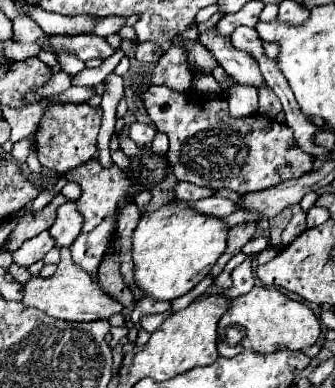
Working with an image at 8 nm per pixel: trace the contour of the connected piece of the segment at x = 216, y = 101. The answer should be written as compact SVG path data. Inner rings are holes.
M131 74L131 88L133 92L139 92L141 104L153 122L153 126L159 132L165 132L169 136L169 164L173 168L173 174L177 180L185 180L197 186L209 186L213 190L229 188L239 194L259 192L267 190L279 182L285 182L289 178L299 178L313 170L315 156L303 152L293 138L293 132L289 126L279 124L273 118L267 118L263 114L251 114L247 118L231 118L227 110L225 96L217 98L191 98L185 92L175 92L167 86L149 86L147 74Z

